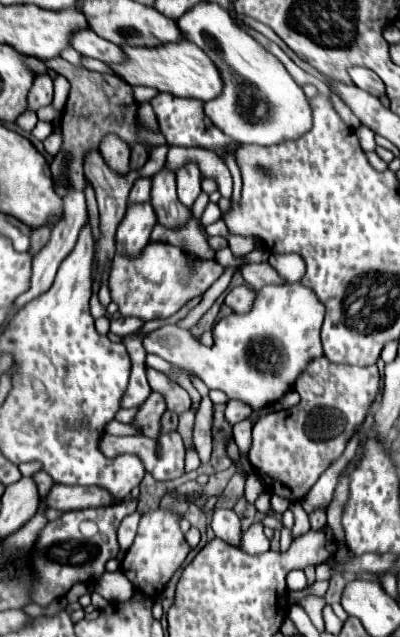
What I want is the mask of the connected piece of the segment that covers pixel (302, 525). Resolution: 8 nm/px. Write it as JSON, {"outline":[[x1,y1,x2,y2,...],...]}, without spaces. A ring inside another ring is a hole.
{"outline":[[291,502,289,510,295,514,295,526,293,526,293,530,291,530,291,532,293,532,293,538,309,532,309,516,307,516,307,512,301,508,301,504,299,504,299,502]]}

